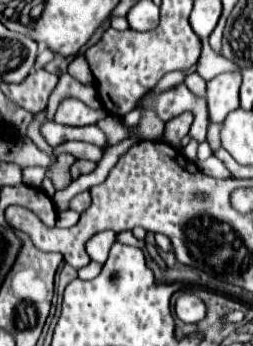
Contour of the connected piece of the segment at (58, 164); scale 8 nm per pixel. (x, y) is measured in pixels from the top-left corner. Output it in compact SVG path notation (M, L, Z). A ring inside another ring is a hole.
M59 155L57 157L57 161L55 161L55 165L53 167L49 167L49 171L47 171L47 177L53 181L53 185L55 185L55 189L57 191L61 191L61 189L65 189L69 183L73 183L73 177L69 175L69 167L75 163L75 157L73 155Z

